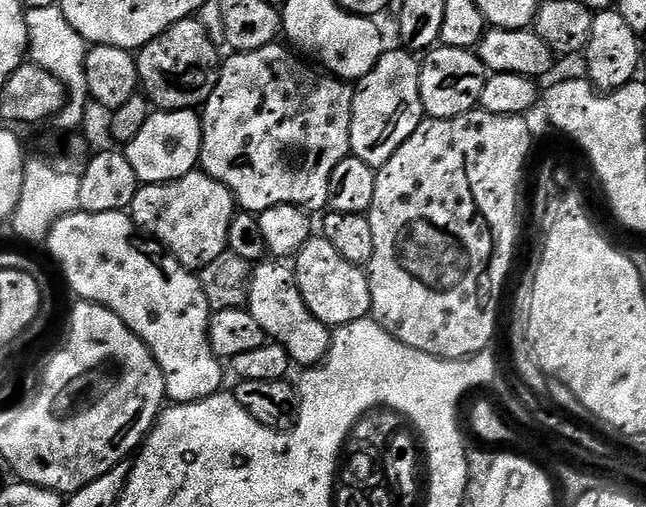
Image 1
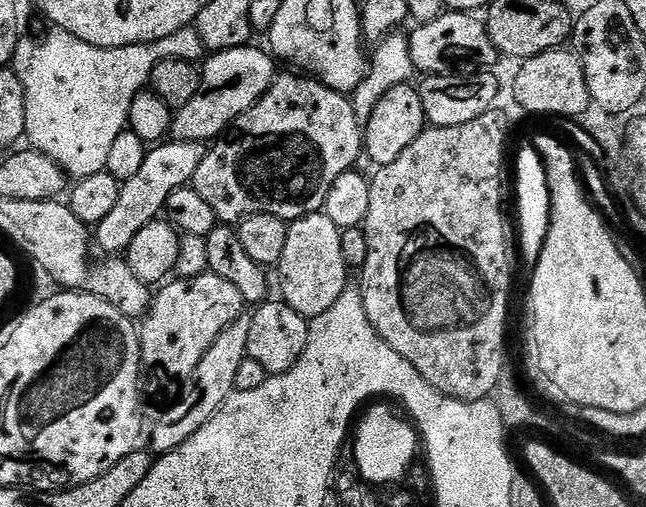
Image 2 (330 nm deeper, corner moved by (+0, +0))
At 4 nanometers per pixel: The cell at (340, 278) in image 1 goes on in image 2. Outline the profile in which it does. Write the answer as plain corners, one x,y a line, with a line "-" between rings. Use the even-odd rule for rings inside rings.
323,211
311,212
288,224
286,250
278,265
280,271
280,292
283,303
311,322
318,314
326,314
338,298
350,287
350,270
346,258
342,258
341,228
334,226
-
284,295
284,296
283,296

